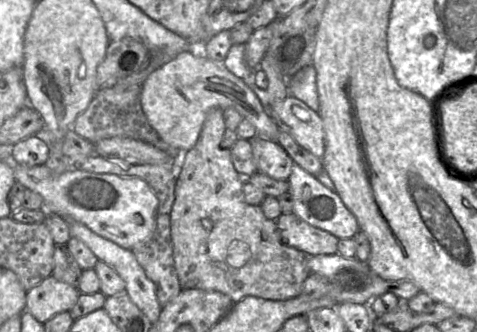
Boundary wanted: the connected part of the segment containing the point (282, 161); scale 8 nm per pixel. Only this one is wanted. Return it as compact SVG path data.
M254 137L249 139L257 172L286 181L292 171L293 159L277 142Z

